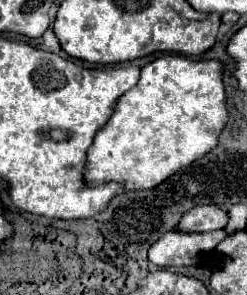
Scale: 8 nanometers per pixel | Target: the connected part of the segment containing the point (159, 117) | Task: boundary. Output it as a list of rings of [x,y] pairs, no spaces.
[[[164,54],[142,68],[138,84],[120,96],[110,120],[96,132],[88,150],[88,170],[84,178],[88,184],[122,182],[126,190],[148,190],[164,182],[180,168],[200,160],[216,148],[220,132],[228,122],[226,90],[224,90],[224,62],[220,60],[192,60],[178,54]]]

